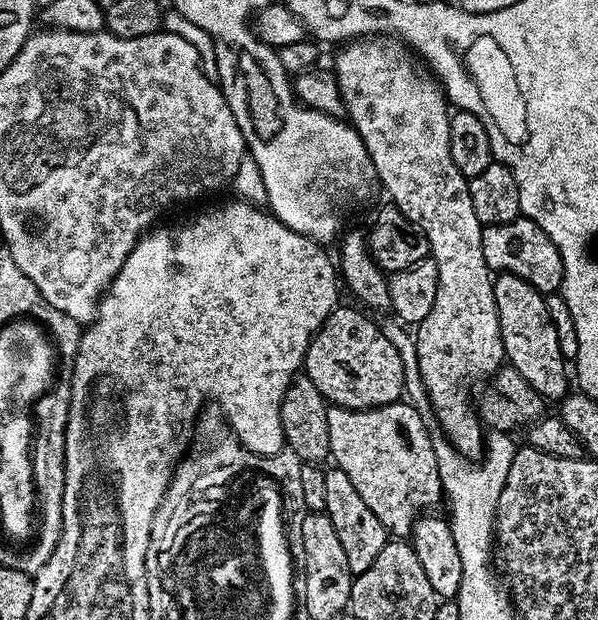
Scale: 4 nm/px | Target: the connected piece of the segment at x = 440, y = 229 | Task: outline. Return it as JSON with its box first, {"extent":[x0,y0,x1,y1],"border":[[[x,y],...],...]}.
{"extent":[332,36,506,460],"border":[[[363,36],[357,40],[350,40],[341,47],[342,50],[334,58],[332,69],[336,80],[340,84],[340,96],[345,113],[348,115],[348,121],[354,127],[355,132],[360,136],[360,140],[364,140],[364,148],[368,148],[368,156],[372,160],[372,164],[378,173],[378,182],[384,189],[390,193],[389,201],[407,217],[407,219],[423,230],[424,236],[430,242],[429,257],[434,259],[436,264],[436,272],[438,273],[438,287],[436,288],[436,300],[432,303],[432,312],[428,312],[428,316],[424,316],[424,320],[417,323],[416,337],[416,356],[418,357],[418,371],[422,377],[422,383],[426,389],[426,397],[428,399],[429,409],[434,409],[434,418],[438,421],[438,426],[441,433],[451,442],[465,458],[471,460],[477,459],[484,450],[484,423],[478,416],[475,403],[472,401],[472,394],[465,390],[464,387],[458,386],[458,382],[462,382],[465,378],[478,378],[477,380],[485,380],[491,374],[497,372],[498,367],[503,365],[506,353],[502,347],[502,337],[500,336],[500,320],[496,312],[496,296],[494,295],[494,278],[492,272],[488,268],[488,264],[484,260],[484,244],[482,243],[482,228],[480,220],[476,220],[476,212],[472,208],[472,196],[470,195],[470,183],[465,176],[460,172],[460,168],[456,168],[456,164],[452,160],[452,152],[448,152],[448,124],[450,123],[451,111],[446,110],[448,107],[448,99],[439,83],[435,81],[429,73],[422,74],[422,70],[416,63],[410,59],[411,51],[408,49],[405,42],[394,36]]]}

